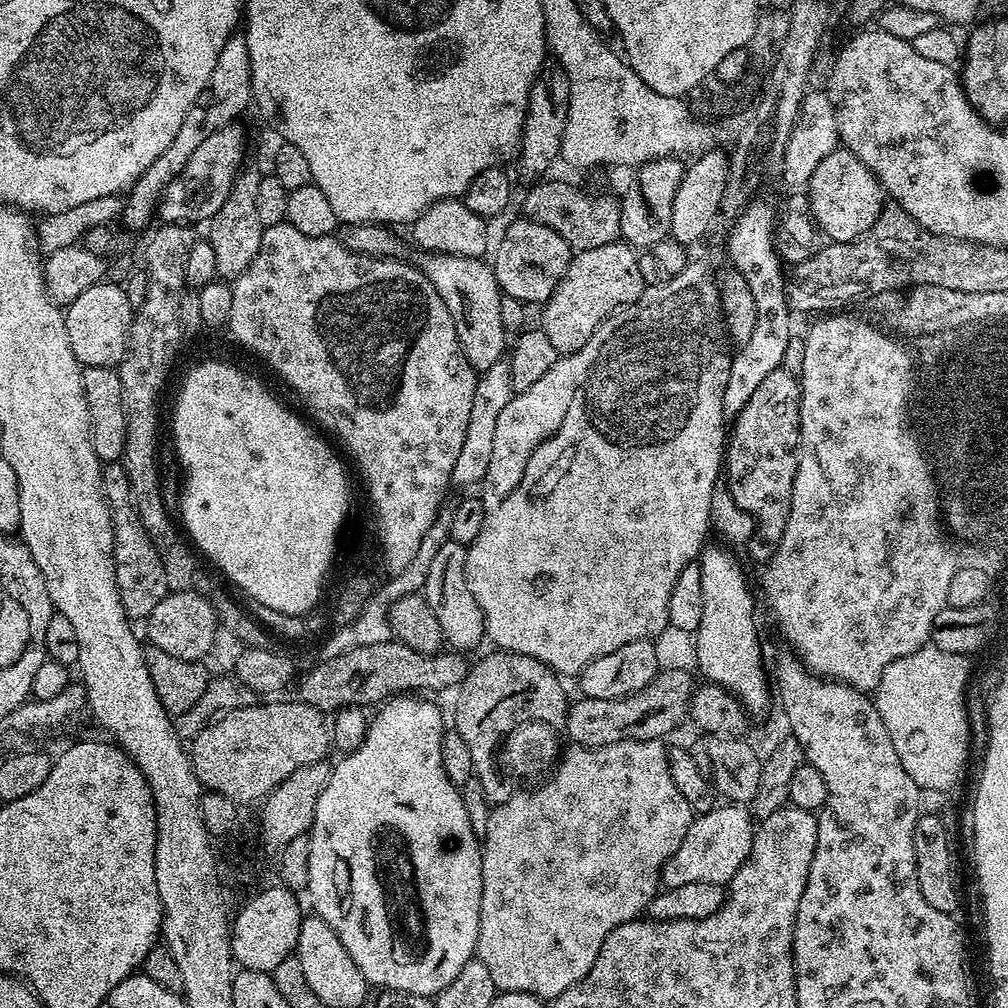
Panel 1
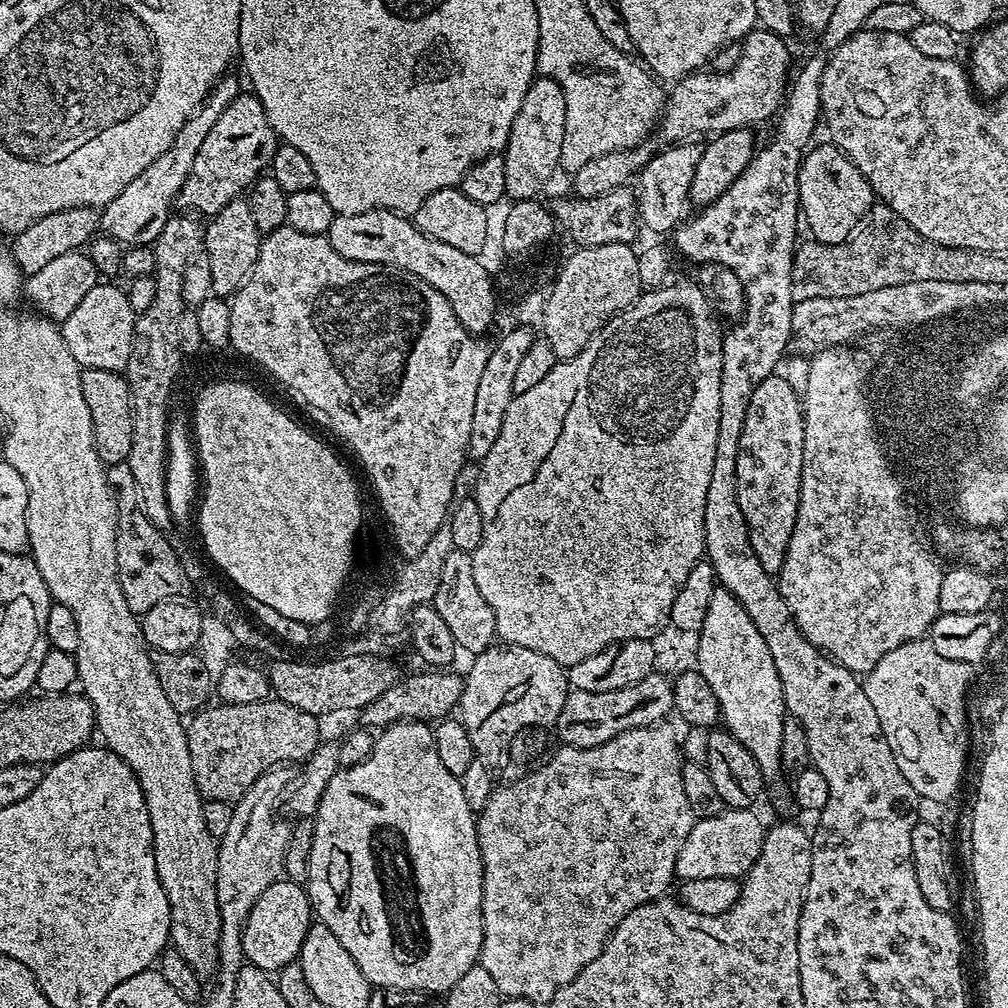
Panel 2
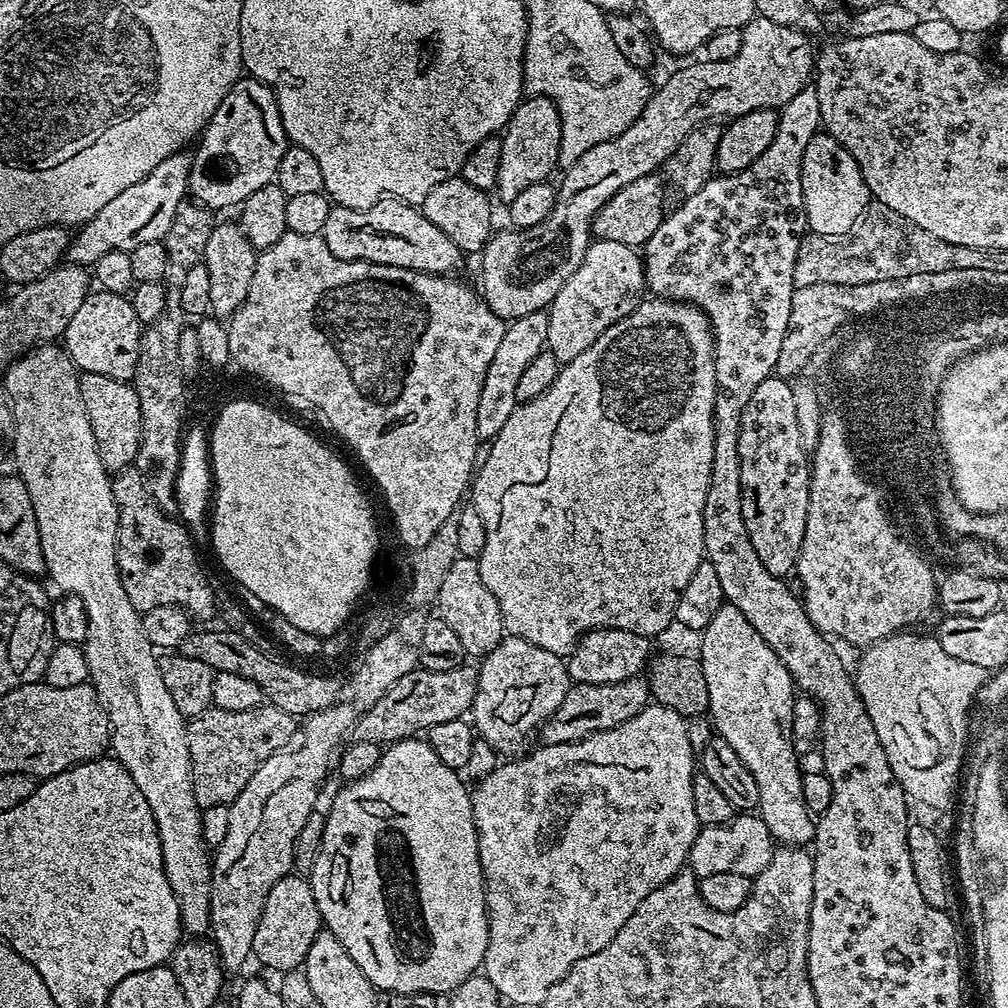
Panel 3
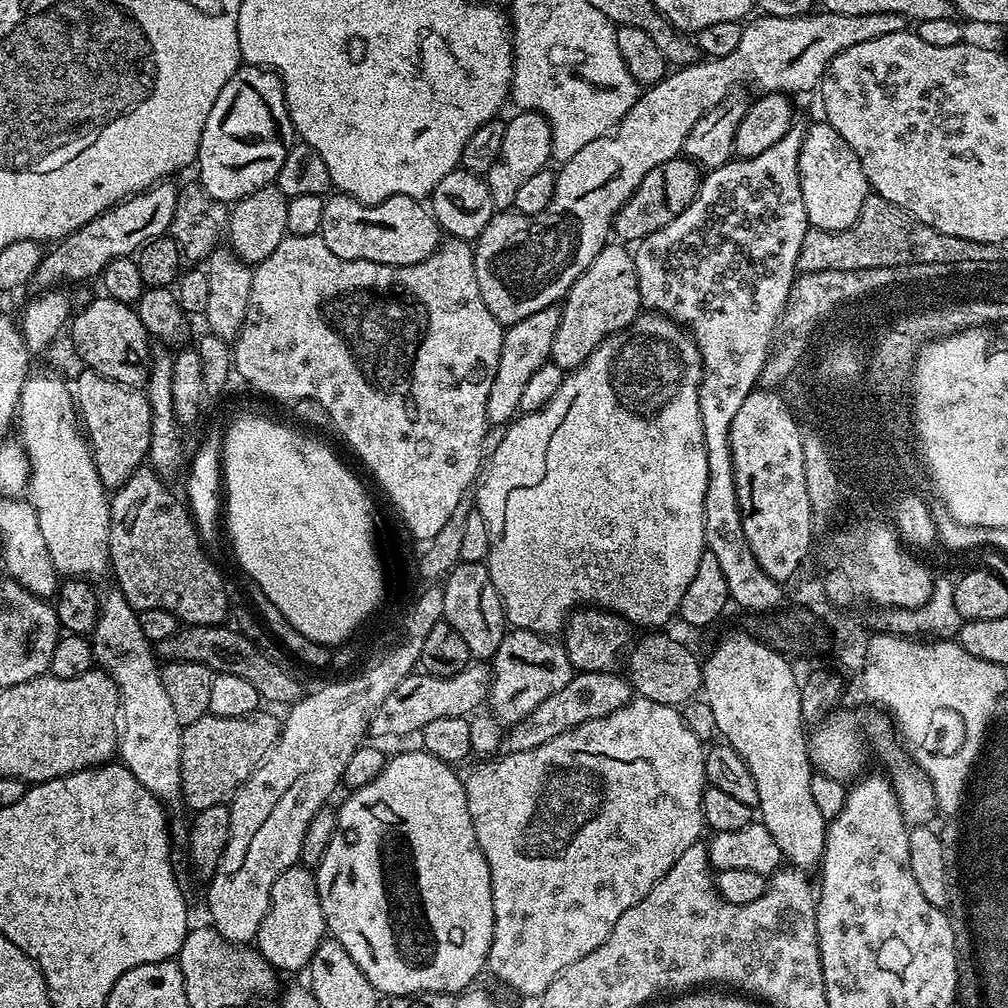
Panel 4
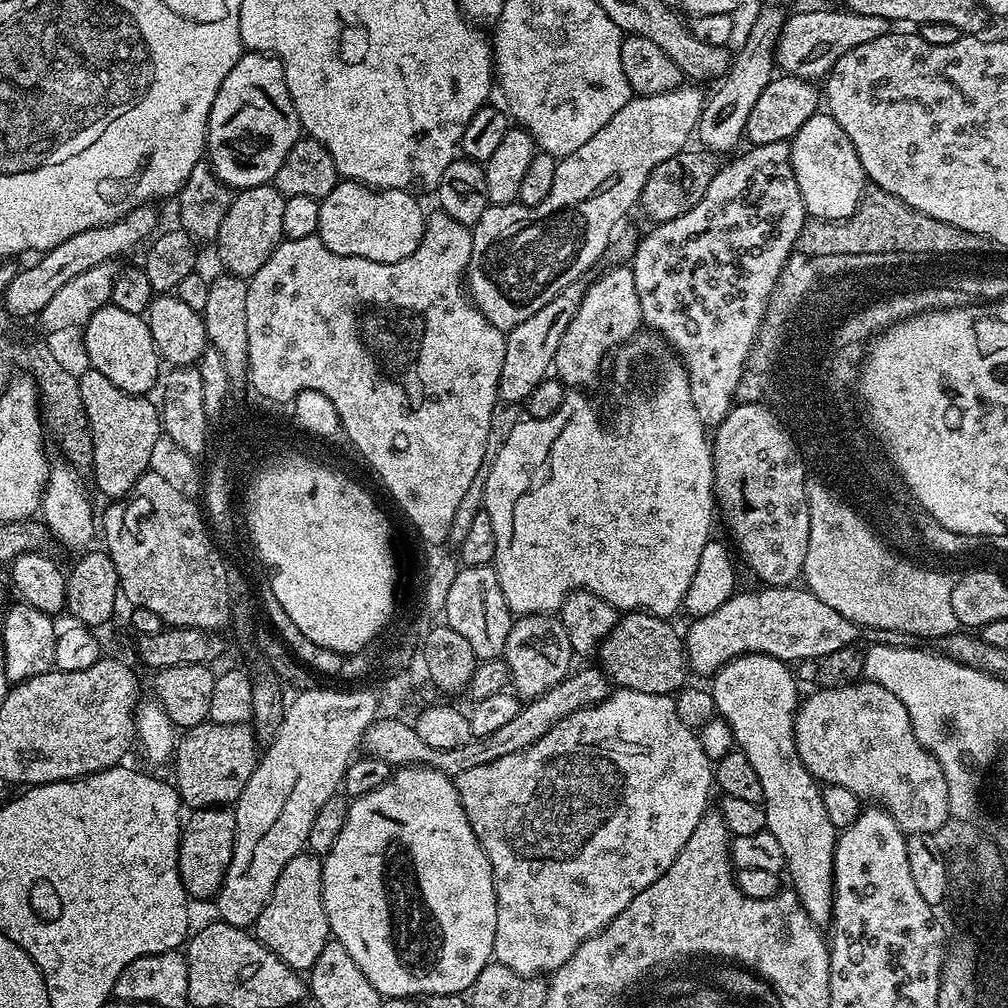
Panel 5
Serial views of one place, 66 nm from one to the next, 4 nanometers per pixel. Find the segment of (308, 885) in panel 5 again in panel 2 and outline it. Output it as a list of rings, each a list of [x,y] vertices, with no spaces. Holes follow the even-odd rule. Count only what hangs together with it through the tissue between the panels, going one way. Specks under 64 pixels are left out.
[[[281,878],[259,895],[254,908],[246,920],[242,934],[244,959],[263,972],[275,974],[287,964],[297,963],[302,942],[314,922],[312,902],[303,884],[296,884],[287,878]]]

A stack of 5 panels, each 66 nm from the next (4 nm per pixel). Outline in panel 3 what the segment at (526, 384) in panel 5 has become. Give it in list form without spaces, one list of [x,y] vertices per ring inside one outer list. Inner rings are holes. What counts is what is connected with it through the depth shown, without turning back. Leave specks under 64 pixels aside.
[[[541,310],[534,314],[526,314],[522,318],[511,321],[505,327],[502,334],[502,343],[498,346],[494,358],[490,362],[490,370],[486,370],[486,382],[482,382],[482,398],[478,398],[478,434],[481,441],[491,442],[495,436],[502,430],[509,419],[510,414],[514,413],[517,407],[516,391],[518,390],[518,381],[521,380],[522,373],[525,372],[526,366],[538,358],[538,354],[545,351],[548,343],[548,313]]]

